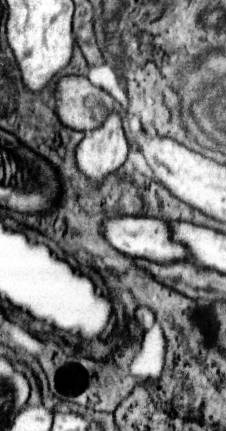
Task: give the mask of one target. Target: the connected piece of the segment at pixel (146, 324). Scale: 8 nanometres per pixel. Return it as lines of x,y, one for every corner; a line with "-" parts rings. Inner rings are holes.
138,306
138,310
136,310
136,320
138,320
138,324
144,328
144,330
148,330
152,324
154,324
154,312
148,308
148,306

